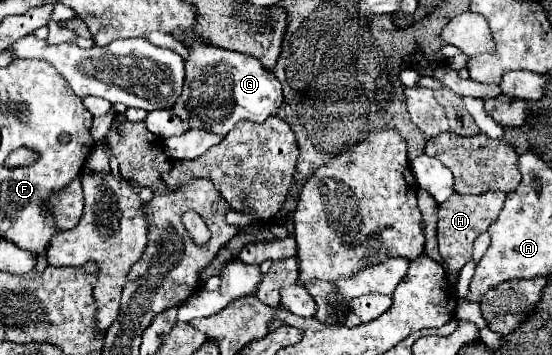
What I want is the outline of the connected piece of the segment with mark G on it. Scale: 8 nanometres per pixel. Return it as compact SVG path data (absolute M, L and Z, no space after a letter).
M192 44L190 60L186 60L186 80L180 98L174 104L174 114L188 124L190 130L202 128L218 136L226 136L240 120L264 122L282 106L282 88L276 76L266 70L260 60L230 52L208 44Z

